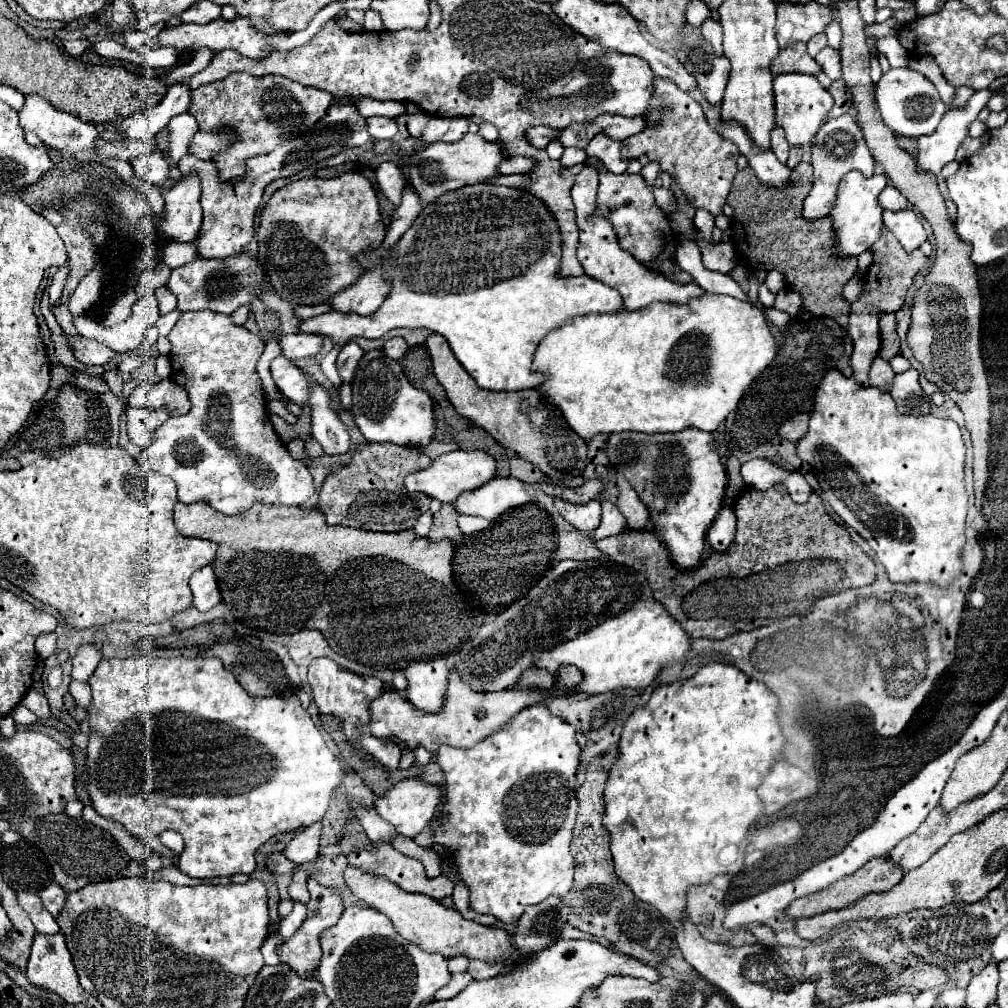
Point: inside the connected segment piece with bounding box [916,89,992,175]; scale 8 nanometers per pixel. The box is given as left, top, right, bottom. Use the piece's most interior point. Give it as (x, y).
(934, 151)

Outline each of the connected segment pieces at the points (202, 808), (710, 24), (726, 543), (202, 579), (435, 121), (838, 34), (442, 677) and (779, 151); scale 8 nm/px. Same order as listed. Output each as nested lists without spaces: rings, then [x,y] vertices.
[[[132,657],[132,659],[104,659],[100,661],[98,669],[90,677],[92,687],[92,707],[90,717],[90,739],[88,739],[88,753],[86,753],[86,789],[92,799],[92,807],[104,819],[112,819],[120,823],[132,837],[150,839],[158,837],[162,831],[172,829],[184,837],[184,851],[180,855],[178,869],[190,877],[220,877],[220,875],[236,875],[246,873],[250,875],[256,869],[256,851],[276,833],[284,831],[298,831],[322,819],[330,795],[336,785],[342,781],[344,771],[336,759],[336,755],[326,747],[320,731],[316,729],[312,715],[302,709],[298,695],[288,699],[282,697],[250,697],[238,681],[232,681],[232,673],[222,665],[220,659],[214,657]]]
[[[706,17],[706,21],[702,23],[702,31],[704,31],[704,39],[710,41],[714,53],[722,55],[722,29],[720,29],[720,23],[714,17]]]
[[[722,507],[708,529],[708,543],[718,553],[728,553],[736,533],[736,515],[730,507]]]
[[[212,565],[198,569],[190,577],[190,589],[192,589],[192,605],[198,611],[208,611],[208,609],[212,609],[214,605],[220,603],[220,591],[218,591],[218,585],[216,585]]]
[[[432,117],[424,129],[424,141],[422,143],[434,143],[440,141],[442,135],[448,131],[448,121],[446,117]]]
[[[838,21],[836,23],[830,23],[832,27],[826,29],[826,35],[828,35],[828,47],[840,51],[840,41],[842,41],[842,31],[840,31],[840,25]]]
[[[432,659],[432,661],[418,661],[404,669],[408,679],[408,699],[416,709],[426,713],[440,711],[444,703],[444,691],[448,683],[448,667],[446,659]]]
[[[774,127],[772,129],[772,151],[774,151],[774,155],[778,157],[780,163],[788,161],[788,149],[790,149],[790,145],[788,145],[788,141],[784,137],[784,129]]]

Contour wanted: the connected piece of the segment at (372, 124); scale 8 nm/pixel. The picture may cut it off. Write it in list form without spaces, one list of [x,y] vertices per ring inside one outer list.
[[[381,116],[370,117],[368,119],[368,133],[374,139],[392,139],[398,133],[396,119]]]

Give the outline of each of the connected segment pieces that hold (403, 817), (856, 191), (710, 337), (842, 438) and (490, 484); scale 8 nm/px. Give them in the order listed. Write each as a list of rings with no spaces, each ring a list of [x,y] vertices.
[[[406,779],[394,785],[384,797],[378,797],[376,811],[392,823],[400,835],[418,835],[436,815],[442,791],[422,779]]]
[[[850,171],[840,181],[836,201],[834,201],[834,211],[842,211],[842,225],[840,225],[840,221],[834,225],[834,237],[836,237],[834,255],[838,259],[858,257],[862,251],[868,251],[874,245],[874,241],[880,237],[882,209],[878,205],[878,195],[886,185],[888,185],[886,175],[862,177],[858,171]]]
[[[706,293],[704,297],[694,297],[692,301],[686,301],[686,305],[676,305],[676,303],[662,303],[656,301],[644,309],[638,311],[628,311],[620,309],[620,313],[590,313],[586,317],[574,317],[570,323],[552,329],[538,345],[532,371],[538,371],[546,375],[546,381],[542,381],[536,389],[540,391],[542,399],[556,407],[566,423],[572,427],[574,433],[578,433],[582,439],[590,441],[598,433],[622,433],[622,431],[638,431],[638,433],[672,433],[672,431],[682,431],[686,427],[696,427],[702,431],[714,431],[730,411],[736,409],[738,401],[742,399],[744,391],[750,387],[750,383],[772,363],[776,355],[776,343],[774,337],[766,325],[766,319],[762,311],[758,311],[754,305],[738,301],[728,295],[710,295]]]
[[[830,369],[824,373],[824,381],[820,381],[808,431],[796,443],[796,453],[810,463],[834,513],[872,547],[878,561],[886,567],[890,581],[930,581],[946,587],[960,575],[968,495],[964,489],[966,447],[954,421],[936,415],[900,415],[894,411],[890,393],[876,387],[860,387],[854,377],[844,377],[838,369]]]
[[[494,477],[480,485],[480,489],[472,489],[472,493],[462,493],[452,507],[458,515],[478,515],[494,521],[502,513],[526,505],[534,499],[534,487],[530,483],[522,483],[514,477]]]

